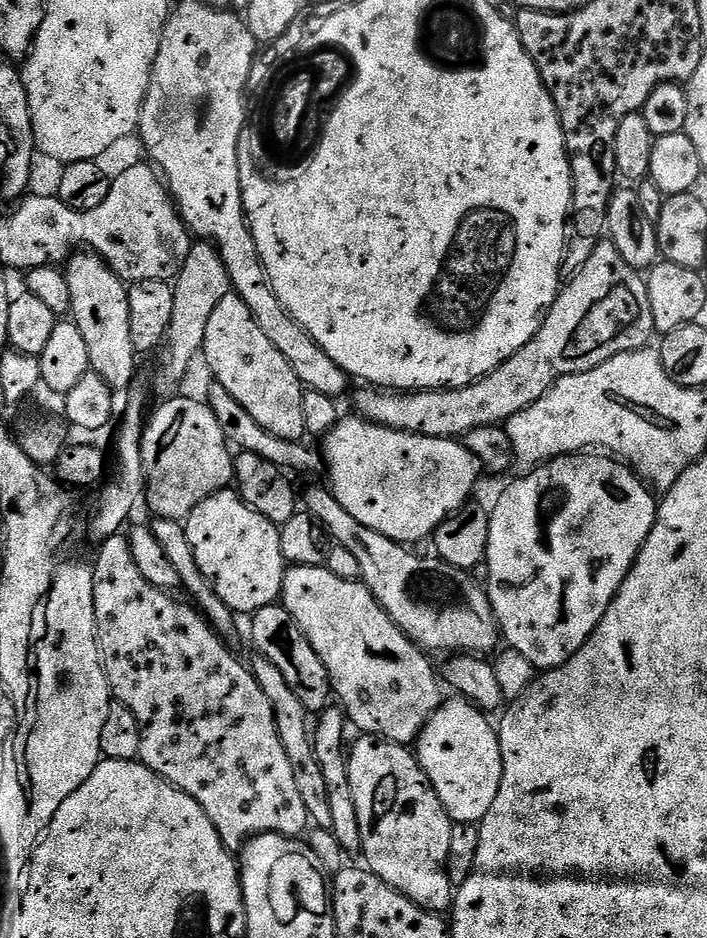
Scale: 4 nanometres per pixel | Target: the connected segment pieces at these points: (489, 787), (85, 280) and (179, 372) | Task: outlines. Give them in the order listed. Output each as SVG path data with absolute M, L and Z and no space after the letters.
M463 698L445 699L425 722L414 745L414 755L438 794L446 814L458 824L479 825L486 818L502 786L500 738L487 715Z
M80 250L73 253L64 266L64 273L69 283L72 322L76 324L86 341L87 358L91 371L113 388L113 391L128 387L136 374L138 354L130 342L130 308L129 294L125 281L100 256L90 250Z
M210 242L193 243L190 254L186 254L186 262L174 281L174 314L170 317L168 337L159 353L161 368L156 376L156 384L162 391L168 392L183 382L188 367L201 355L210 317L214 315L218 302L222 302L222 298L226 298L231 292L230 274L222 262L220 251Z

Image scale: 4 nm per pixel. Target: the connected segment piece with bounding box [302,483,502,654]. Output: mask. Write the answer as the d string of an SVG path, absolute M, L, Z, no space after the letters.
M323 483L316 484L302 492L302 504L307 512L327 530L329 537L339 547L350 550L354 558L358 558L360 567L360 580L364 587L372 591L372 597L386 610L386 614L400 629L403 630L415 644L419 644L425 653L448 652L444 654L488 654L496 648L496 643L501 643L502 633L500 625L496 622L496 615L492 613L492 603L487 591L472 577L471 571L463 568L455 568L445 560L435 555L419 556L411 552L411 547L397 541L386 538L370 526L362 526L342 502Z

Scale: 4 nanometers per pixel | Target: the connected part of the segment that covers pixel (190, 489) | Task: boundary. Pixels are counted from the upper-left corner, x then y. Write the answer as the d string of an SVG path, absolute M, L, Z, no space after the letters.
M180 396L177 400L168 400L156 413L151 413L144 430L142 458L146 473L146 504L153 517L161 520L187 521L188 515L206 498L216 492L225 491L234 480L234 452L228 439L222 434L222 426L218 426L218 418L208 409L203 399L191 400L188 396Z

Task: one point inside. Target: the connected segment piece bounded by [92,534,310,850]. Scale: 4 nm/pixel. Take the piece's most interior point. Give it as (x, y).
(205, 726)

